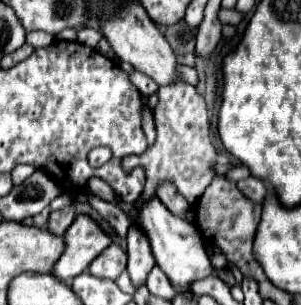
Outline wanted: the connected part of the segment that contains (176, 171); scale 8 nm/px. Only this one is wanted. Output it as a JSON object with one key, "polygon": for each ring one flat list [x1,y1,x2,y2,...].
{"polygon":[[181,81,171,83,167,87,159,87,157,95,159,101,153,109,157,139,143,155,136,158,132,158,132,155,124,157,122,167,126,172,130,172,137,166,145,169,147,183,139,203,147,199,147,195,155,195,155,187,163,179,171,179,177,185,181,195,185,195,189,201,195,201,211,183,211,179,217,175,213,169,217,161,217,151,209,137,209,113,207,113,205,99,197,93,193,85]]}

